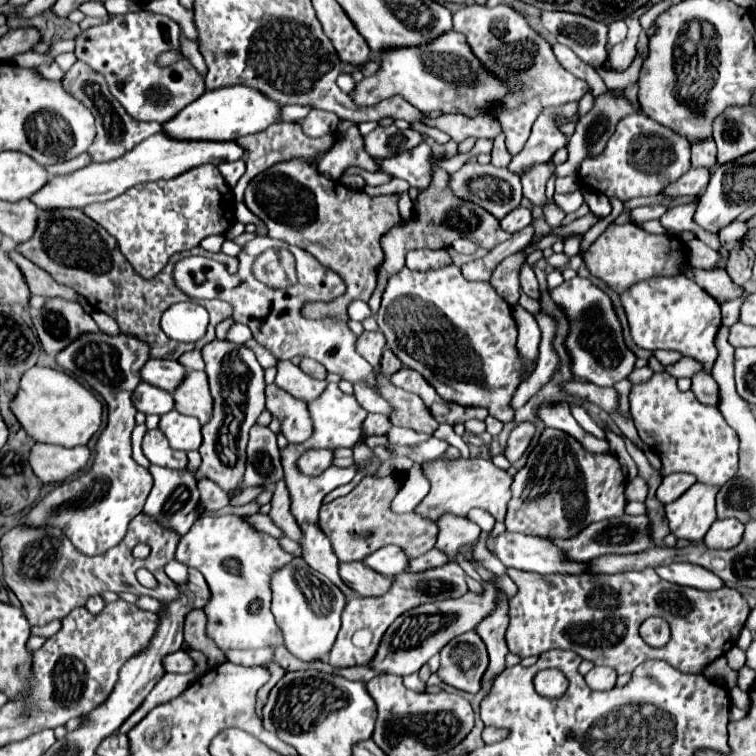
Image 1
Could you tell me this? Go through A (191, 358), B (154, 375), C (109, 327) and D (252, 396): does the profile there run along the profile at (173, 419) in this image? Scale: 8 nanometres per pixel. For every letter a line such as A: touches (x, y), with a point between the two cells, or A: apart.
A: apart
B: apart
C: apart
D: touches (201, 437)

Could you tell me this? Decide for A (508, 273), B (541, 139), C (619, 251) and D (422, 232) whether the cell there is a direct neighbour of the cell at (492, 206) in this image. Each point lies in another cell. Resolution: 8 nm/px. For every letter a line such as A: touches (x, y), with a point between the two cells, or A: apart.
A: apart
B: touches (512, 171)
C: apart
D: touches (471, 201)

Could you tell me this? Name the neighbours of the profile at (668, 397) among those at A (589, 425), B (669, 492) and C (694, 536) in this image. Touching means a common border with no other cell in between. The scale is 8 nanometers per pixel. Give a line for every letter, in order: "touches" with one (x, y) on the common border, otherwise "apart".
A: apart
B: touches (682, 472)
C: touches (707, 484)

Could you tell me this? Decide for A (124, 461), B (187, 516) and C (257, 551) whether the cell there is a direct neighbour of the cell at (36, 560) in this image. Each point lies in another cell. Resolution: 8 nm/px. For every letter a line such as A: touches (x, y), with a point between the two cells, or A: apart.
A: touches (72, 542)
B: touches (161, 524)
C: touches (176, 546)

